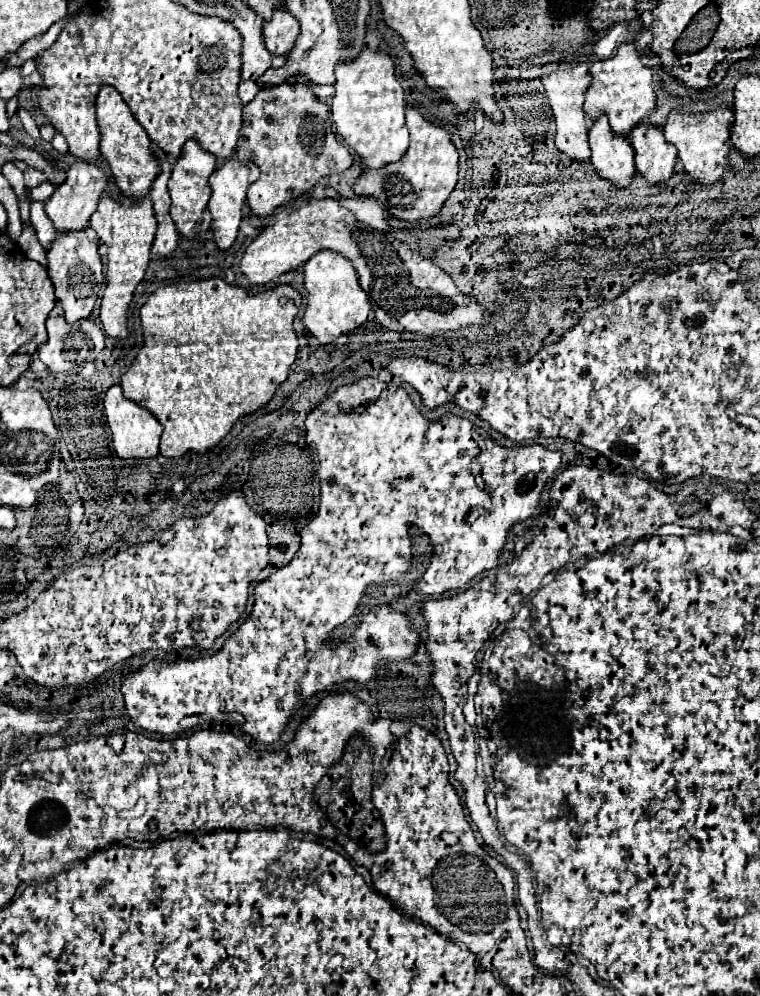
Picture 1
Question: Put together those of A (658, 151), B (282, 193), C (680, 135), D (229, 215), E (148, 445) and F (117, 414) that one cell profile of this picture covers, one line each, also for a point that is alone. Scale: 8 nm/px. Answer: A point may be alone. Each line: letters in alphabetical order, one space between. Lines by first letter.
A
B
C
D
E F

